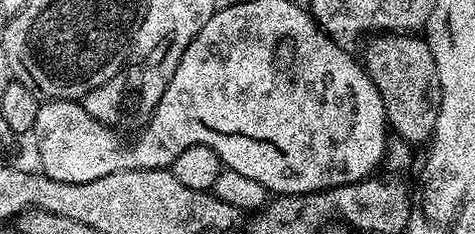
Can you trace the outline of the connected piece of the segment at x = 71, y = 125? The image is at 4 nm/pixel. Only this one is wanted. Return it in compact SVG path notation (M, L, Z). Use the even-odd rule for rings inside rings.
M79 100L44 101L38 111L38 119L32 128L36 137L36 153L40 156L39 168L50 179L58 179L62 183L90 183L90 179L102 179L102 175L117 173L122 168L120 161L120 137L115 128L103 125L84 109Z

